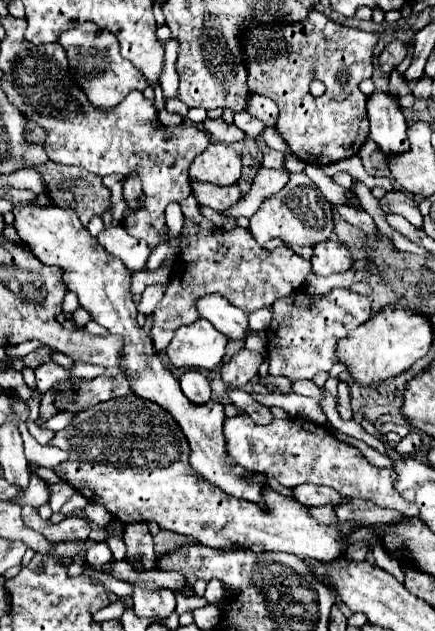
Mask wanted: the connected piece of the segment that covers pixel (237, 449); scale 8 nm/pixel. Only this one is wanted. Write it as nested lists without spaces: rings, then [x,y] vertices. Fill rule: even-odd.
[[[245,412],[239,416],[227,418],[225,426],[227,452],[237,460],[239,466],[247,470],[265,472],[279,480],[281,486],[293,488],[299,484],[323,484],[331,486],[345,498],[365,498],[381,508],[393,508],[405,516],[417,516],[417,506],[405,502],[393,486],[393,470],[377,468],[351,444],[339,442],[323,426],[317,426],[305,418],[287,418],[273,420],[267,426],[255,424]]]

